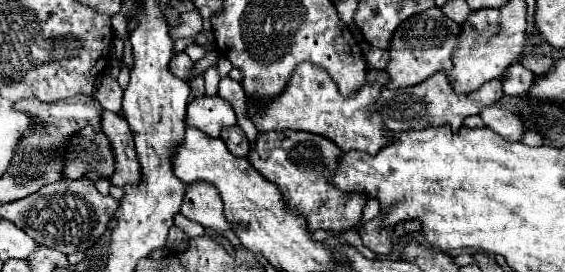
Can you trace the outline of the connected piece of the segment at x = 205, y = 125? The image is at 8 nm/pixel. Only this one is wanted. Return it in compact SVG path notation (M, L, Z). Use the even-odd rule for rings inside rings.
M198 97L188 105L188 125L198 127L200 131L206 131L210 137L218 137L224 127L230 127L236 123L236 115L232 107L216 97Z

